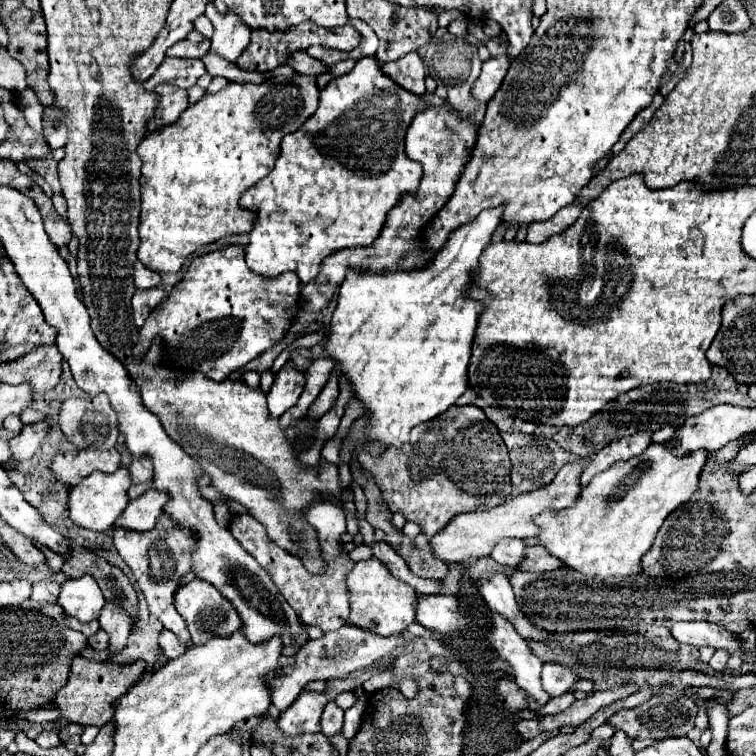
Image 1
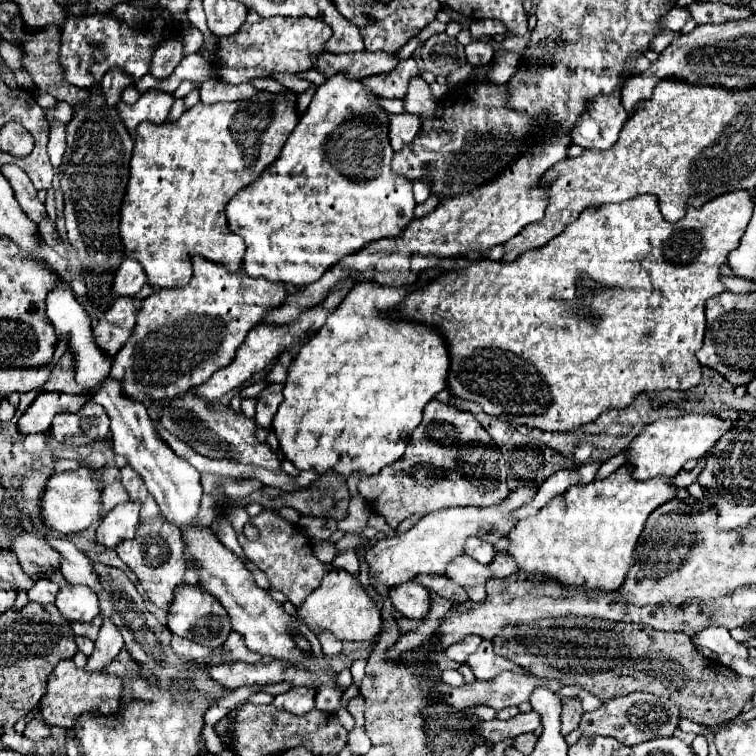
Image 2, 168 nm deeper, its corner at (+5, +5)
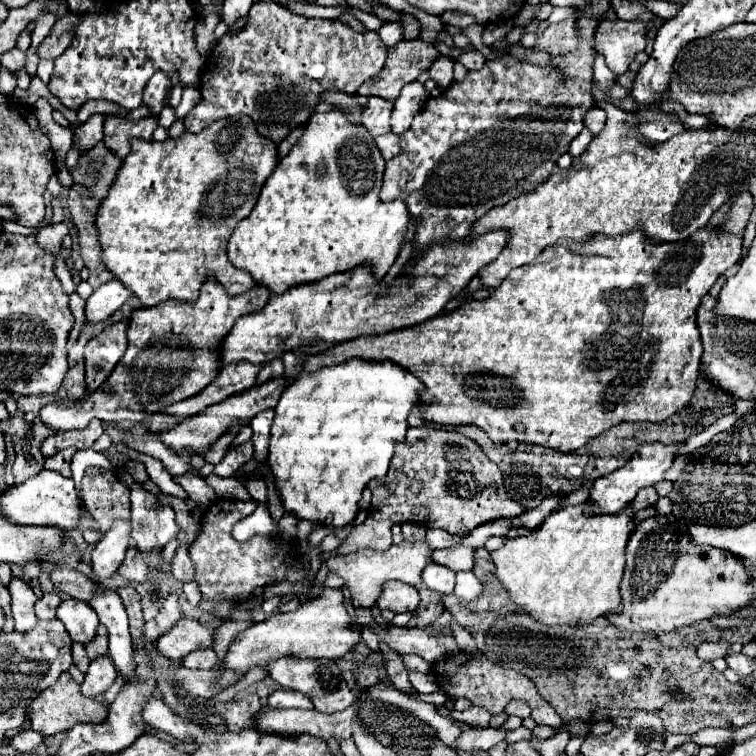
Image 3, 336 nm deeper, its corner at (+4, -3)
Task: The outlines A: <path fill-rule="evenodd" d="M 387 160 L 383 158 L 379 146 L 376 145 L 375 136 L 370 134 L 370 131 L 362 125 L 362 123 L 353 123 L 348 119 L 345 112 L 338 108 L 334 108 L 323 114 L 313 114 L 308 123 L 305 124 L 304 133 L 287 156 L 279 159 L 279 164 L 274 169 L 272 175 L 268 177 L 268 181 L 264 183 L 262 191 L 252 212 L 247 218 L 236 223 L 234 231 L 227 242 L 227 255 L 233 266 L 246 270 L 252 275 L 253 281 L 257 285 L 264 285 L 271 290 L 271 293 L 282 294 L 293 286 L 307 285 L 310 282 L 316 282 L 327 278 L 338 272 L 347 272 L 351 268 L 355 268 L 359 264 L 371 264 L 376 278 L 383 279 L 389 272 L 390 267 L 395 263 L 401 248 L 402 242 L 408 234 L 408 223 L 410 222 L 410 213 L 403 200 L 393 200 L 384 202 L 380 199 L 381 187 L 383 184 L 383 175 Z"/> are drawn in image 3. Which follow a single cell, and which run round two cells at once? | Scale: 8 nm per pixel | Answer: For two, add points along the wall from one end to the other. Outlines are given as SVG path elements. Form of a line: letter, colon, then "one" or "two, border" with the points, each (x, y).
A: one

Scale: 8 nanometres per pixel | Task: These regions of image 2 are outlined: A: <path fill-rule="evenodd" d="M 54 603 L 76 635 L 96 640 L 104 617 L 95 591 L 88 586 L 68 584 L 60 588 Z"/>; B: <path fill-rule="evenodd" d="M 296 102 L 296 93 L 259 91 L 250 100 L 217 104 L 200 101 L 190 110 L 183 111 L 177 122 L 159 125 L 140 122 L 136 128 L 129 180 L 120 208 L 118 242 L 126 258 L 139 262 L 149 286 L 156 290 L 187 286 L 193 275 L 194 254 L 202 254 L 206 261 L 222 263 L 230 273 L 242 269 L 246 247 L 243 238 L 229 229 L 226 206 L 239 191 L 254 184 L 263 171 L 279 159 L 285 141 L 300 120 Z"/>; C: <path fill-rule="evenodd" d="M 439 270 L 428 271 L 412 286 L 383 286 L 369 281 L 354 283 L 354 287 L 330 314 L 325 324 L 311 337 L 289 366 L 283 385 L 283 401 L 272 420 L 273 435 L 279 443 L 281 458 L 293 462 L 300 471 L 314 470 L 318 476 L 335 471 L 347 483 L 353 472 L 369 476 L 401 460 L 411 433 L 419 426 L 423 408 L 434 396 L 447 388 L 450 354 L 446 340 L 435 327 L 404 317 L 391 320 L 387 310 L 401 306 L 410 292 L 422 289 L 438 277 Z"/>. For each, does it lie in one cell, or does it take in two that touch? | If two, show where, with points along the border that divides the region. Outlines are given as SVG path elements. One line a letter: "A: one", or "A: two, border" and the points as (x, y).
A: two, border (99, 612), (90, 621), (74, 621), (71, 623)
B: one
C: one

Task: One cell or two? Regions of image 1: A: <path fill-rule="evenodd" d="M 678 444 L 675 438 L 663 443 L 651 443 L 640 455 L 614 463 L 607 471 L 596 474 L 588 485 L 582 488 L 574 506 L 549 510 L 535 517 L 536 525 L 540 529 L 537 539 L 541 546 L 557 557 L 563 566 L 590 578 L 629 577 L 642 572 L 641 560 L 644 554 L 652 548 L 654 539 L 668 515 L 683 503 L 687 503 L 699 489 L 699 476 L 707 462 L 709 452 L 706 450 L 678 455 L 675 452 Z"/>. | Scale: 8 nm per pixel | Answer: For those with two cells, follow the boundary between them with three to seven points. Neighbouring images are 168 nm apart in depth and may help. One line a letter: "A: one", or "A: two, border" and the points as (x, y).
A: one

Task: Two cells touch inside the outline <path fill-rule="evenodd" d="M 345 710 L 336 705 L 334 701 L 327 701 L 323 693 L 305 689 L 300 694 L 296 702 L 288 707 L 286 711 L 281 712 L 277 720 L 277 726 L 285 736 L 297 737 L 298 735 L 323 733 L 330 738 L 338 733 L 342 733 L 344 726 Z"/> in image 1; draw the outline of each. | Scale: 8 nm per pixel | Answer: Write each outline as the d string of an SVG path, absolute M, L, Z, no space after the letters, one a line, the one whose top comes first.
M305 689L296 702L281 712L277 726L285 736L321 733L321 717L327 701L323 693Z
M334 701L328 702L321 717L321 733L328 738L342 733L344 716L344 709L338 707Z

